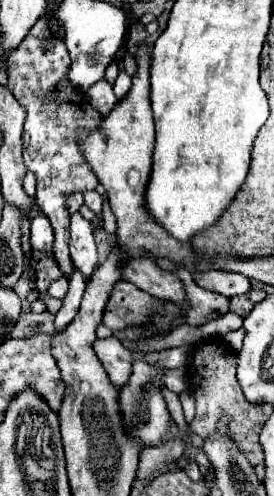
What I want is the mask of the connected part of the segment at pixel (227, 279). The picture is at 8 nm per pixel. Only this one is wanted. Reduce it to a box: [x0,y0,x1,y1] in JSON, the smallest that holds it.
[192,270,252,298]

